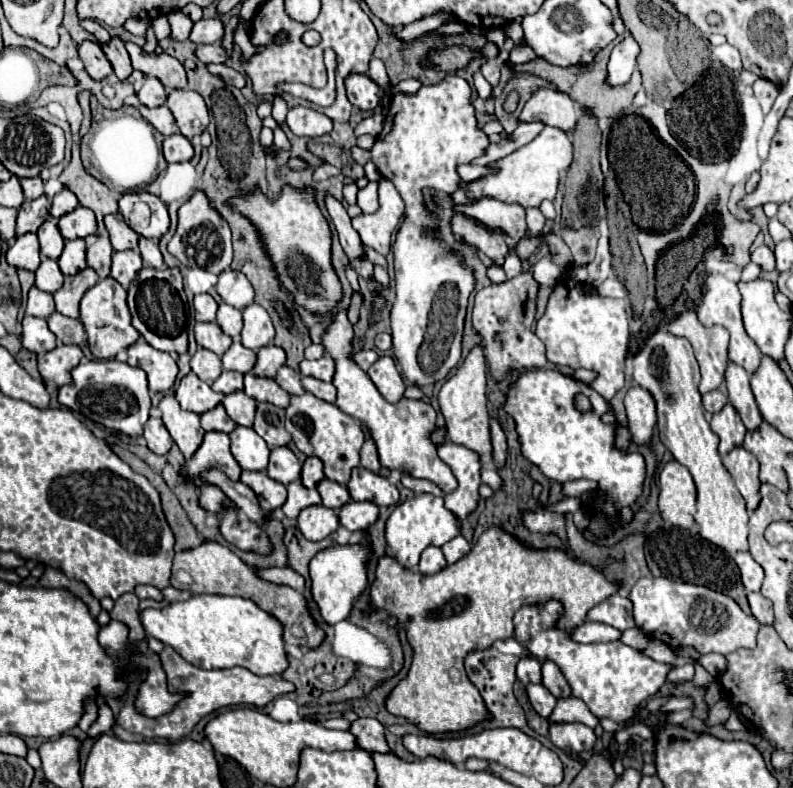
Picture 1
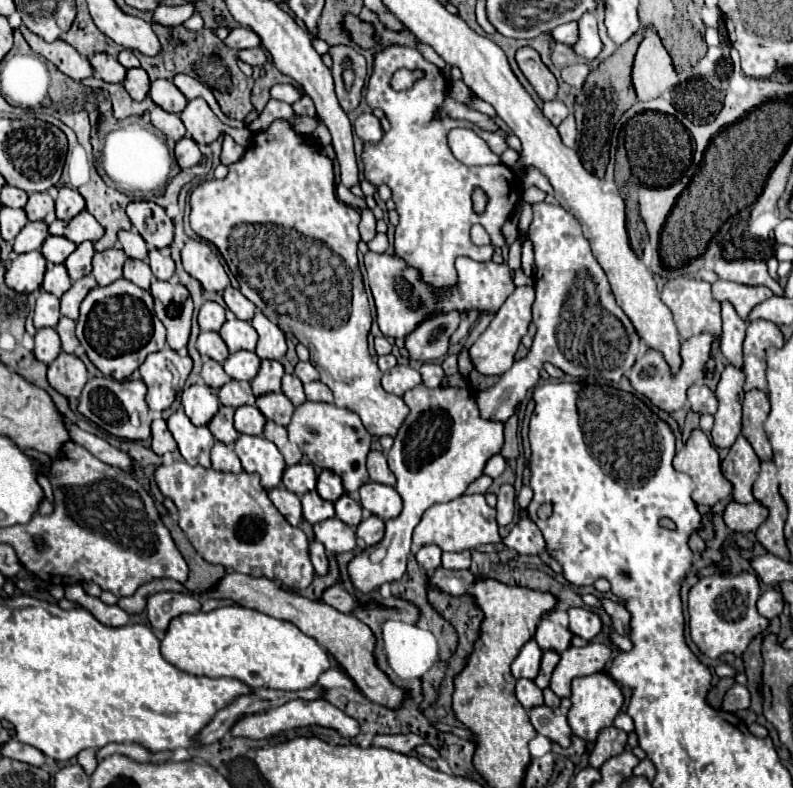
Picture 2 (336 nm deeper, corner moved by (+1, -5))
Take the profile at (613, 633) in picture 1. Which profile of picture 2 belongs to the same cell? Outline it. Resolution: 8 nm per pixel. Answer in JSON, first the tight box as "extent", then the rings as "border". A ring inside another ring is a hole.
{"extent":[534,619,574,653],"border":[[[542,619],[536,629],[536,635],[534,635],[534,639],[542,651],[556,651],[556,653],[564,653],[566,649],[570,649],[572,637],[574,637],[574,633],[570,633],[568,627],[562,627],[550,619]]]}

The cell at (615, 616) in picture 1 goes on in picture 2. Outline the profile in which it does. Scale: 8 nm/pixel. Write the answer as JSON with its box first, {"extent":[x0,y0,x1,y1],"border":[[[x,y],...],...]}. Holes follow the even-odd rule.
{"extent":[568,609,602,639],"border":[[[568,609],[568,617],[570,617],[570,631],[578,637],[584,639],[594,639],[598,633],[602,633],[602,621],[598,617],[596,611],[592,609]]]}

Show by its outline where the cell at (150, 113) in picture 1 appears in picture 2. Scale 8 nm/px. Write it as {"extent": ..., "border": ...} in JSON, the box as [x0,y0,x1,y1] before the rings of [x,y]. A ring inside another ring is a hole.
{"extent":[150,105,186,141],"border":[[[154,105],[150,109],[150,121],[156,129],[160,129],[166,137],[174,139],[174,141],[180,141],[184,135],[186,135],[186,127],[184,123],[180,121],[178,115],[174,113],[166,113],[164,109],[160,109],[158,105]]]}

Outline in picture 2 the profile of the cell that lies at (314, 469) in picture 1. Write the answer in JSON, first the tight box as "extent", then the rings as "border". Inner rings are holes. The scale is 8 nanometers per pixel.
{"extent":[316,469,344,501],"border":[[[326,469],[318,475],[316,489],[318,489],[320,497],[326,499],[326,501],[336,501],[344,493],[340,477],[336,473],[332,473],[332,471],[326,471]]]}

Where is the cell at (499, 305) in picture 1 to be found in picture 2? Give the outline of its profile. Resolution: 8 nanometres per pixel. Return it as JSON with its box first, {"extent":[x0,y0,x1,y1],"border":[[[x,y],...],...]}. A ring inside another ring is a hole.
{"extent":[498,485,516,525],"border":[[[502,485],[498,491],[498,525],[508,525],[514,519],[514,509],[516,509],[516,493],[512,485]]]}

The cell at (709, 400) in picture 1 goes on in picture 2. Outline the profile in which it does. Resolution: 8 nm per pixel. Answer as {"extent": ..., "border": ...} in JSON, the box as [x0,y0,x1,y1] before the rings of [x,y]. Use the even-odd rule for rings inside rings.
{"extent":[688,381,718,415],"border":[[[696,381],[688,389],[688,401],[690,401],[692,411],[696,411],[696,413],[710,413],[710,415],[714,415],[716,409],[718,409],[716,395],[702,381]]]}

